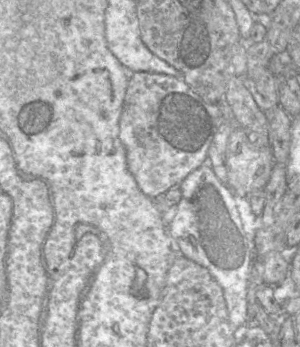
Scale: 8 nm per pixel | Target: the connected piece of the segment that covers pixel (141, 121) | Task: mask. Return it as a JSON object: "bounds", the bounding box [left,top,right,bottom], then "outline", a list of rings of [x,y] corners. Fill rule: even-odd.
{"bounds":[119,72,221,198],"outline":[[[135,72],[129,79],[119,121],[119,137],[126,149],[128,169],[149,198],[164,195],[192,171],[207,163],[208,150],[221,120],[220,104],[208,103],[183,79],[163,73]]]}

